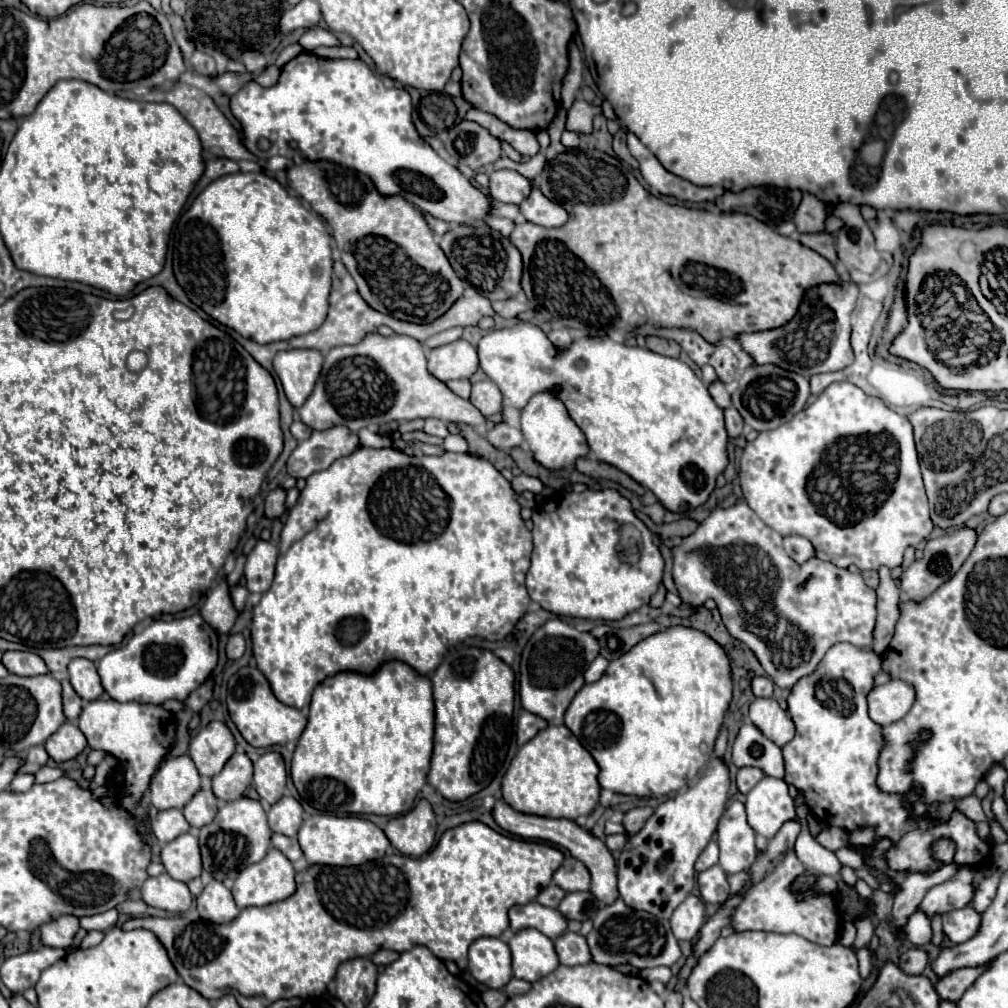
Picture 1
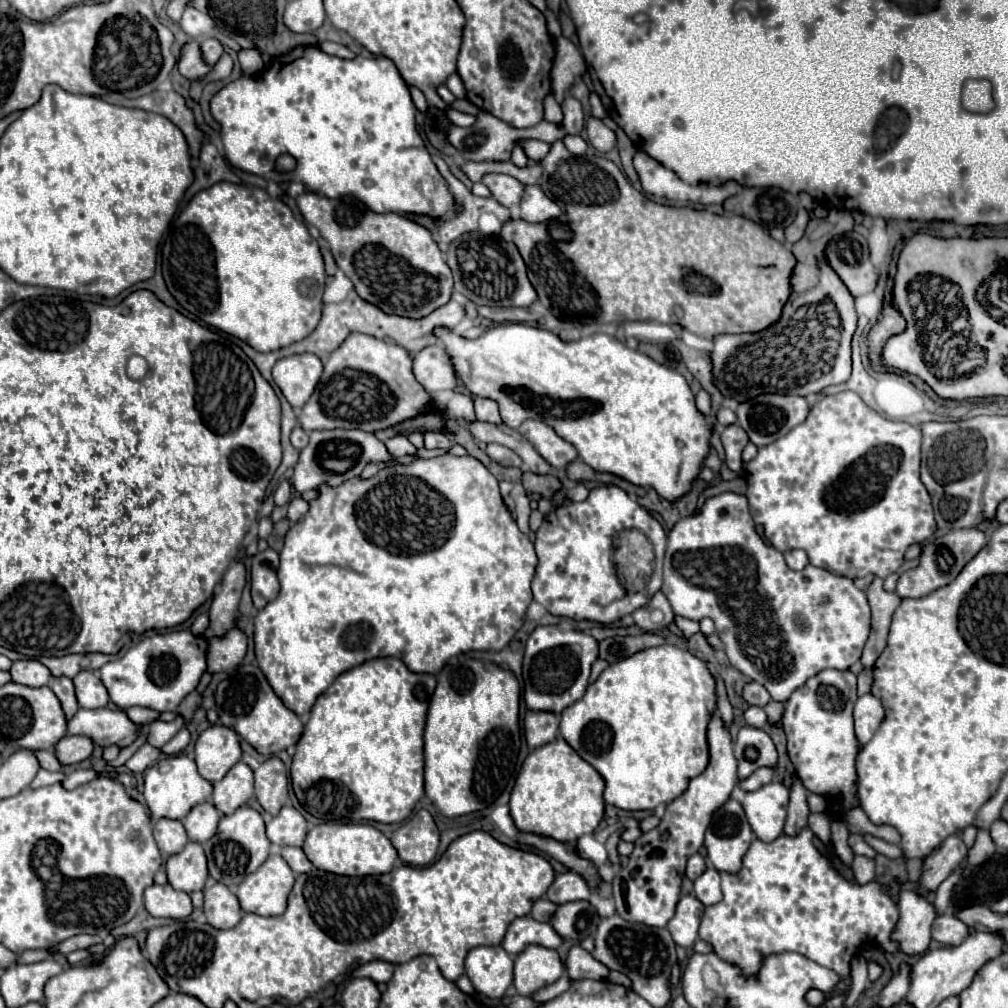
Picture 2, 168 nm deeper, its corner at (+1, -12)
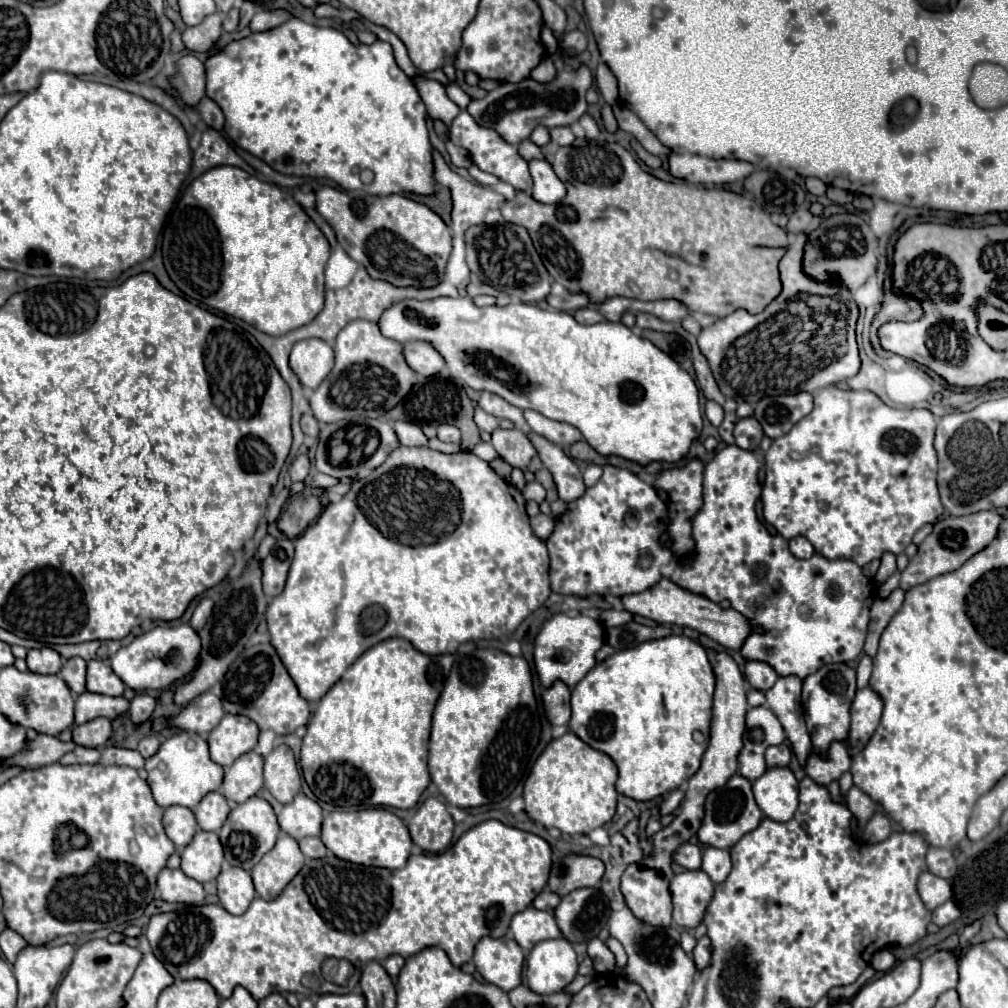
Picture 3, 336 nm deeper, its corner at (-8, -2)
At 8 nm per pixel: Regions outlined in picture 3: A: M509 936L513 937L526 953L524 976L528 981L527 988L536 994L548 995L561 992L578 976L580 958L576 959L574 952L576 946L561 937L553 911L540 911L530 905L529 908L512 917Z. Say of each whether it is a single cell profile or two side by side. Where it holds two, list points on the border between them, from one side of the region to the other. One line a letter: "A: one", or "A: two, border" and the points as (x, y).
A: two, border (561, 937), (544, 939), (536, 943), (526, 954)

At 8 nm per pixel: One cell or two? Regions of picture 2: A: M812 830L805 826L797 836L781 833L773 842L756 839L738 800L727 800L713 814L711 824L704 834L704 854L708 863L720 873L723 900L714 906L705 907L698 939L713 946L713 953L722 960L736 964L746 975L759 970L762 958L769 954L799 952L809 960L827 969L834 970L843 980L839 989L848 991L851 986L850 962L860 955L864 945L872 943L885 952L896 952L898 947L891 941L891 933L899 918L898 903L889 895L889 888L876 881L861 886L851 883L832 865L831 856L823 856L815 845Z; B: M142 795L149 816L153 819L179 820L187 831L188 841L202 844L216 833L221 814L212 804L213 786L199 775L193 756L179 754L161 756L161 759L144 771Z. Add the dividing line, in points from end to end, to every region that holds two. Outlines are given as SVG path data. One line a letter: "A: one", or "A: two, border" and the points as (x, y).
A: two, border (755, 838), (743, 854), (742, 864), (738, 871), (736, 873), (720, 873)
B: two, border (211, 801), (197, 803), (180, 820)

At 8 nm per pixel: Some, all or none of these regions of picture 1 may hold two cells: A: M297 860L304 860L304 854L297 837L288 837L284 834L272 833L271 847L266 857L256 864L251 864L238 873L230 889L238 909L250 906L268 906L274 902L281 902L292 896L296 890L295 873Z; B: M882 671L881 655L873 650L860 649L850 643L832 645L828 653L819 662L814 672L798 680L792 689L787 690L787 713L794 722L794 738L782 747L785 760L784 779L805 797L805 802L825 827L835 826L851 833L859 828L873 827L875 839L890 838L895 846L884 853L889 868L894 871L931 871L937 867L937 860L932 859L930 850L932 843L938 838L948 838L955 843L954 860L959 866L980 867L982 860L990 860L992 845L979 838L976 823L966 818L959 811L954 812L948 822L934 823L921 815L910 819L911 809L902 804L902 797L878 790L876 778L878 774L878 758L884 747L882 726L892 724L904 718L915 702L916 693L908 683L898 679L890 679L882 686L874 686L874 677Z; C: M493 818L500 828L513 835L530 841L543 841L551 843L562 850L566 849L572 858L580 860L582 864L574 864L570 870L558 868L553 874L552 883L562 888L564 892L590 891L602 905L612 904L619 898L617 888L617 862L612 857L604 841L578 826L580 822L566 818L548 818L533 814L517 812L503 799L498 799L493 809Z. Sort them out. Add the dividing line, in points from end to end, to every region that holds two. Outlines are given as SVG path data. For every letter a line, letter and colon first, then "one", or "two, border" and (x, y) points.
A: two, border (271, 847), (274, 846), (295, 864)
B: two, border (874, 686), (866, 695), (867, 715), (880, 727)
C: two, border (583, 863), (590, 877), (589, 890)

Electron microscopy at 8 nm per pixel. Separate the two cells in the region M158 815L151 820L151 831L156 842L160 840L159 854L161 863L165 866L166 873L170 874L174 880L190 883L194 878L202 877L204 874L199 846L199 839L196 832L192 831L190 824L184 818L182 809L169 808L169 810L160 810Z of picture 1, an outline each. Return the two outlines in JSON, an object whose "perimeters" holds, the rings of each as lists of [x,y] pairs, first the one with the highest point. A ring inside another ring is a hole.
{"perimeters":[[[[169,808],[169,810],[160,810],[157,814],[151,820],[151,831],[156,842],[160,840],[160,845],[166,845],[178,836],[192,831],[190,824],[184,818],[182,809]]],[[[186,832],[160,848],[161,863],[165,866],[166,873],[174,880],[190,883],[194,878],[203,876],[201,851],[196,832]]]]}

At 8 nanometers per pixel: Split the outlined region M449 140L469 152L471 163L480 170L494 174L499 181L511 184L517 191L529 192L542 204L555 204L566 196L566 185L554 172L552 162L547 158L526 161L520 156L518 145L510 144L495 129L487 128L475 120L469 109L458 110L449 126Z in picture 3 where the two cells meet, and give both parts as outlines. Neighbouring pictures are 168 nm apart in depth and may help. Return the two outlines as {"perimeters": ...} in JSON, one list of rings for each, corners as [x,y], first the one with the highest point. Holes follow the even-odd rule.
{"perimeters":[[[[469,109],[458,110],[456,118],[449,126],[449,140],[456,146],[465,148],[469,152],[471,163],[478,166],[480,170],[494,174],[499,181],[511,184],[517,191],[531,193],[533,178],[529,171],[528,161],[520,156],[518,145],[510,144],[495,129],[478,123],[469,113]]],[[[547,158],[529,160],[529,171],[533,178],[531,195],[542,204],[555,204],[566,196],[566,185],[554,172]]]]}

